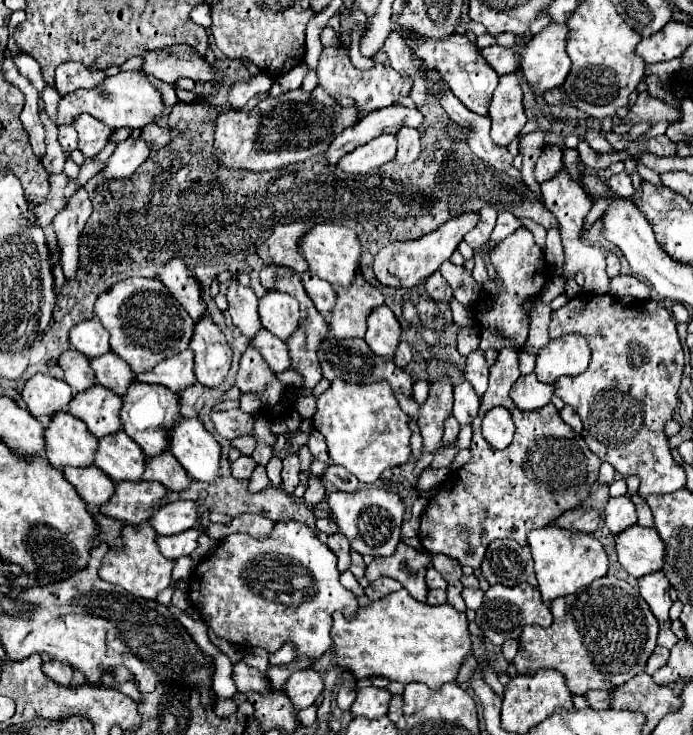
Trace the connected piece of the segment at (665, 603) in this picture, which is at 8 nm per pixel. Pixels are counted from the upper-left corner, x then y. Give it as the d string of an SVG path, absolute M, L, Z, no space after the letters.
M652 572L646 574L638 580L640 586L640 596L648 602L652 614L660 620L660 622L668 622L668 610L672 606L672 600L668 596L670 590L670 582L666 580L664 572Z

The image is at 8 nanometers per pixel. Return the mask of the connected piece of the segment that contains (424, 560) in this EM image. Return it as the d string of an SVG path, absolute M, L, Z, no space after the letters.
M398 544L396 552L392 556L378 556L372 560L370 566L366 566L366 578L368 582L374 582L380 576L388 576L398 580L412 598L416 598L418 602L426 602L426 582L424 582L424 574L426 568L430 564L430 556L418 552L412 546L406 544Z

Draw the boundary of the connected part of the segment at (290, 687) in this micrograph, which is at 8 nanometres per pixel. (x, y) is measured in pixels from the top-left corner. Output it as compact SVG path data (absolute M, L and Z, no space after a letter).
M312 668L292 672L292 676L288 678L288 682L284 686L284 692L296 710L312 706L322 690L324 690L322 676L320 676L320 672L316 672Z

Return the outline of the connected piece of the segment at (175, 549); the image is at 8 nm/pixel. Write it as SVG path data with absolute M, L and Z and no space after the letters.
M204 514L204 516L202 516L202 528L200 528L200 530L190 528L190 530L182 532L182 534L158 536L156 542L158 542L158 546L160 546L162 556L166 556L166 558L170 558L170 560L176 560L176 558L180 558L180 556L190 556L192 550L194 550L196 544L198 544L198 536L204 532L204 528L206 528L208 522L210 522L210 520L208 520L208 516Z

